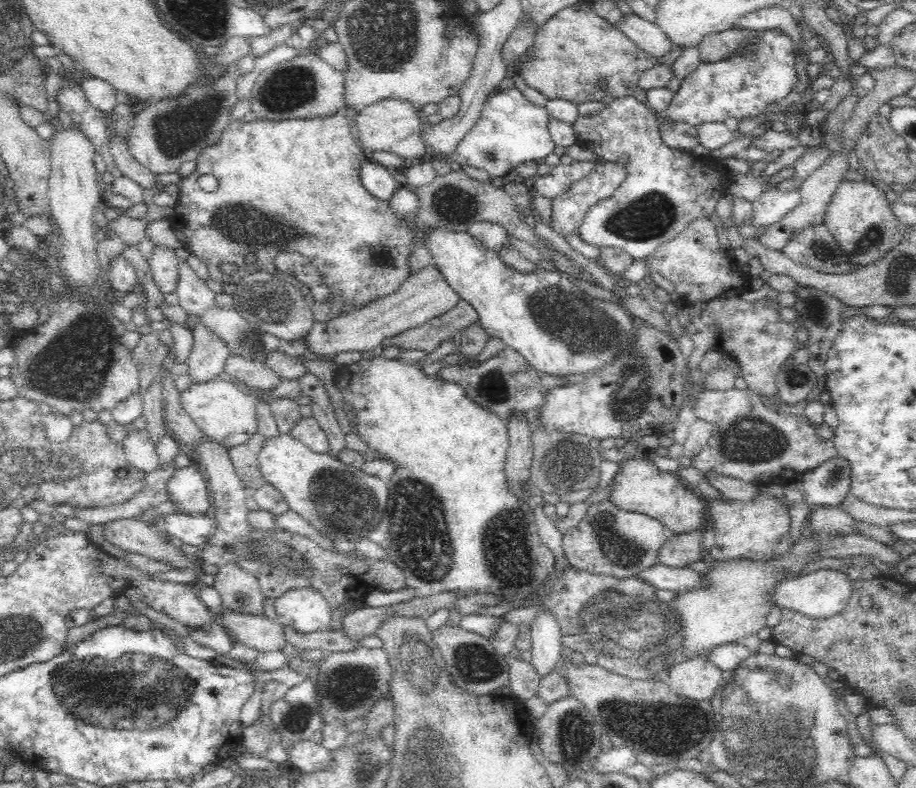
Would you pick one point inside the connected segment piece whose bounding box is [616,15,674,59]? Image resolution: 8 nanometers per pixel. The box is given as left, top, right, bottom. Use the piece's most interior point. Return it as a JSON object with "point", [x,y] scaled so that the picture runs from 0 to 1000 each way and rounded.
{"point":[707,46]}

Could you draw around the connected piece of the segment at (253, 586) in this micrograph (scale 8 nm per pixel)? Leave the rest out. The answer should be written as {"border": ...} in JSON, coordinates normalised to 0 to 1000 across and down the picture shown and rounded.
{"border":[[[255,712],[239,720],[235,728],[233,745],[241,756],[246,772],[261,774],[271,779],[287,779],[288,761],[279,731],[260,720]]]}

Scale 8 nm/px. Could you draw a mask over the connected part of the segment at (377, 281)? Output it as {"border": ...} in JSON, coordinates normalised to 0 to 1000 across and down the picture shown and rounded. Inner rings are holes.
{"border":[[[378,135],[371,136],[365,145],[360,145],[360,147],[345,147],[345,150],[312,150],[312,152],[287,152],[286,150],[282,150],[273,155],[269,155],[265,151],[255,152],[242,168],[237,181],[227,184],[223,193],[218,198],[215,198],[213,216],[206,222],[198,225],[190,270],[186,280],[195,307],[199,307],[200,312],[206,320],[210,320],[212,325],[216,325],[223,332],[227,340],[229,354],[242,363],[246,360],[258,362],[270,348],[277,344],[293,344],[298,350],[303,350],[307,355],[320,362],[323,358],[323,352],[312,346],[306,348],[306,344],[301,341],[300,327],[309,320],[326,320],[340,330],[340,335],[342,335],[343,340],[347,341],[347,346],[352,352],[352,359],[357,360],[362,369],[362,376],[365,377],[362,378],[362,383],[358,383],[358,386],[347,385],[345,386],[345,391],[343,391],[344,407],[357,409],[372,400],[373,391],[379,387],[382,387],[384,392],[394,393],[403,385],[428,374],[450,349],[447,327],[450,319],[454,315],[450,293],[448,293],[448,288],[443,286],[441,278],[434,278],[434,274],[430,273],[430,268],[428,268],[428,263],[426,263],[424,255],[415,254],[406,249],[395,236],[393,211],[398,201],[395,184],[391,180],[389,170],[384,165],[385,161],[380,155],[380,150],[378,150],[378,140]],[[221,221],[231,221],[231,223],[235,223],[238,228],[238,240],[233,244],[224,244],[221,241],[216,235],[216,230],[214,230]],[[273,325],[278,326],[278,332],[275,332],[275,335],[269,332]],[[242,332],[253,332],[253,335],[258,335],[260,343],[253,350],[247,350],[240,343],[240,335]]]}

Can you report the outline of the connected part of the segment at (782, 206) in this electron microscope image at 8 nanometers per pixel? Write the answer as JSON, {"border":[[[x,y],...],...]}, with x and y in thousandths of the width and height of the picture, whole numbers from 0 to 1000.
{"border":[[[841,236],[833,244],[828,254],[822,256],[821,284],[825,289],[836,289],[849,282],[859,269],[869,264],[874,255],[871,240],[852,242],[846,236]]]}

